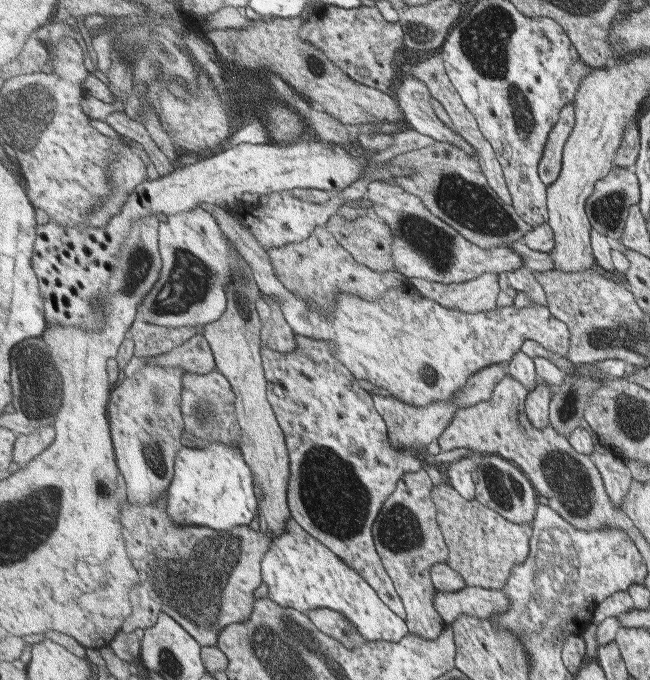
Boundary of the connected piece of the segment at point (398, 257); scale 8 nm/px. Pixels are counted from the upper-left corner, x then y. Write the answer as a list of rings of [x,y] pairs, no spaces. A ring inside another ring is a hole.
[[[391,181],[370,182],[366,196],[373,202],[371,214],[391,225],[395,239],[392,255],[396,270],[409,279],[427,279],[440,282],[441,286],[449,286],[476,280],[486,272],[497,275],[525,266],[524,258],[517,250],[505,246],[489,249],[477,246],[432,214],[419,196]]]

